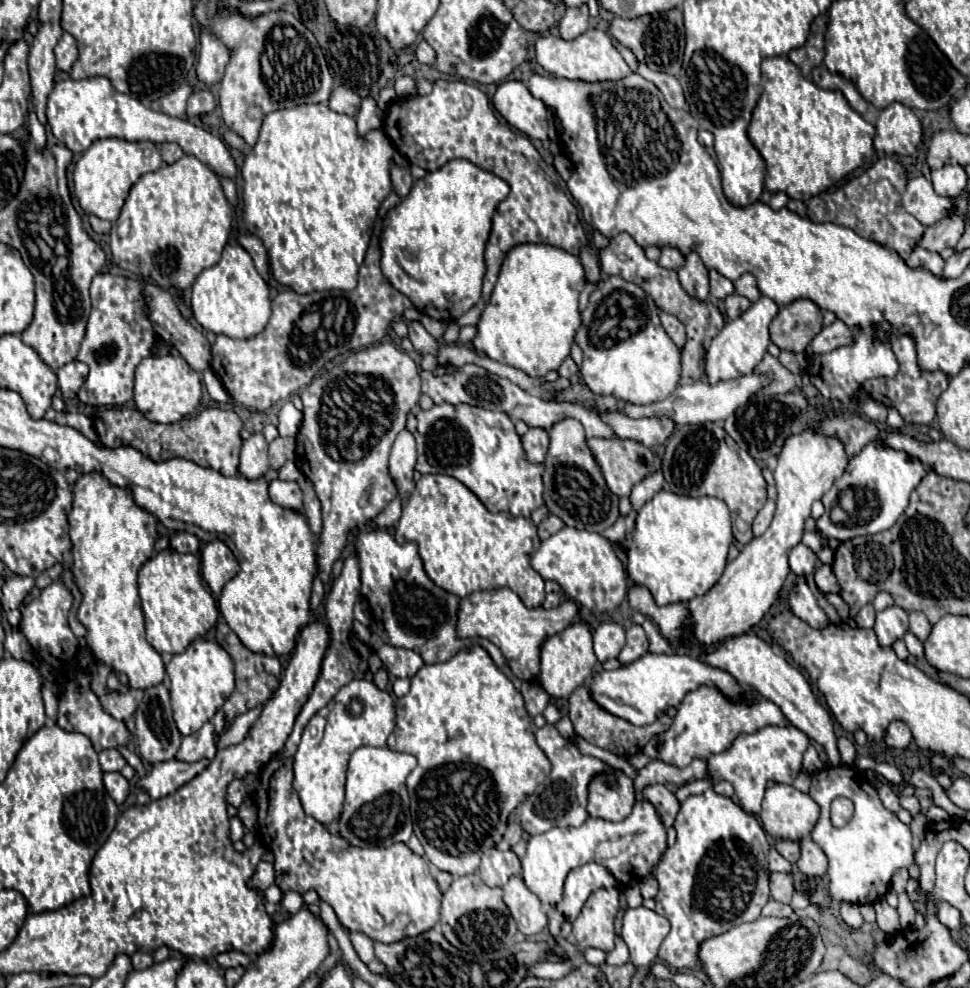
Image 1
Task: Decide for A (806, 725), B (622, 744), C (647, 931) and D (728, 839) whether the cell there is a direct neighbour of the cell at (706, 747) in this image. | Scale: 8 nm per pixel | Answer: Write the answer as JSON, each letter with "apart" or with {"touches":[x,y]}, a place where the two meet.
{"A":{"touches":[771,701]},"B":{"touches":[657,737]},"C":"apart","D":"apart"}

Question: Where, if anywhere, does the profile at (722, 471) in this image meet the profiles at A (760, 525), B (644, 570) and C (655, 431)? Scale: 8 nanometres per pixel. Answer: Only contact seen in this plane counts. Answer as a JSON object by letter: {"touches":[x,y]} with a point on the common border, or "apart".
{"A":{"touches":[755,516]},"B":{"touches":[708,496]},"C":{"touches":[669,436]}}

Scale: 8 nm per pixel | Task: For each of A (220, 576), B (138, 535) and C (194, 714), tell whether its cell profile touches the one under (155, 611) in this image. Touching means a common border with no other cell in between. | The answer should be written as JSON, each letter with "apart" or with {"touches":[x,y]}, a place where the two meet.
{"A":{"touches":[204,580]},"B":{"touches":[141,608]},"C":{"touches":[189,644]}}

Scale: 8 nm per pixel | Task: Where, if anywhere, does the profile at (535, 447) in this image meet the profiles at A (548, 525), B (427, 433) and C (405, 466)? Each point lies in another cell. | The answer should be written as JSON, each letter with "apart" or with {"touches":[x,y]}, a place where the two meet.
{"A":"apart","B":{"touches":[525,456]},"C":"apart"}

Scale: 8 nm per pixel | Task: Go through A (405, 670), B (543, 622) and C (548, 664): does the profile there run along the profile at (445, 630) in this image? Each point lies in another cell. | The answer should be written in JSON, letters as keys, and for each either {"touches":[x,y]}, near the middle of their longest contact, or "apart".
{"A":{"touches":[407,649]},"B":{"touches":[477,637]},"C":"apart"}

